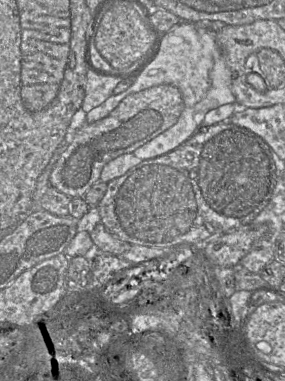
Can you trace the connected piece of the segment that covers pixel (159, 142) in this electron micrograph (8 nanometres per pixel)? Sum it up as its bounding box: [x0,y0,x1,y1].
[89,21,236,160]

